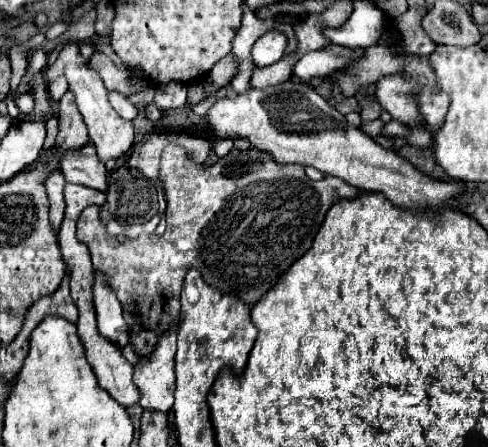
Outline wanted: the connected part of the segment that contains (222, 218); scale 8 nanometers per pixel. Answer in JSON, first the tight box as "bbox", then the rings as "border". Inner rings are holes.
{"bbox":[76,144,358,412],"border":[[[168,144],[168,146],[162,150],[162,156],[160,156],[160,182],[162,182],[162,186],[164,186],[166,202],[168,202],[168,206],[166,206],[166,222],[168,222],[168,226],[166,226],[166,232],[164,232],[162,236],[148,236],[148,238],[142,238],[142,236],[140,236],[140,238],[128,240],[128,242],[116,240],[114,236],[110,236],[110,234],[106,232],[106,226],[100,222],[100,208],[98,208],[96,204],[82,210],[82,214],[80,214],[80,218],[78,218],[76,236],[78,236],[80,242],[84,242],[84,244],[90,248],[94,268],[106,276],[108,286],[114,290],[114,294],[116,294],[118,300],[122,302],[124,310],[126,310],[128,314],[132,314],[132,316],[138,316],[138,318],[140,318],[140,326],[142,326],[144,330],[154,332],[154,334],[158,336],[158,342],[156,342],[152,354],[146,356],[146,358],[140,358],[140,362],[134,366],[134,384],[136,384],[136,386],[140,388],[140,392],[142,392],[140,406],[142,406],[144,410],[168,412],[168,410],[172,408],[172,402],[174,402],[172,394],[174,394],[174,388],[176,388],[174,352],[176,352],[176,336],[178,336],[178,326],[180,326],[180,322],[176,320],[176,318],[178,318],[178,312],[180,312],[180,288],[182,288],[182,282],[184,282],[184,276],[188,274],[188,270],[190,270],[190,268],[196,268],[196,270],[202,274],[202,278],[206,280],[206,284],[218,288],[222,294],[236,296],[238,300],[242,300],[246,306],[252,308],[262,296],[266,296],[266,292],[268,292],[272,286],[276,286],[276,282],[280,280],[280,276],[282,276],[300,256],[304,256],[304,254],[310,250],[312,240],[314,240],[318,228],[322,226],[324,216],[326,216],[326,212],[330,210],[330,206],[336,204],[336,202],[342,200],[342,198],[354,198],[354,196],[358,194],[358,190],[356,190],[354,186],[346,184],[344,180],[334,178],[334,176],[324,178],[324,180],[320,180],[320,182],[314,182],[314,180],[310,180],[310,178],[306,176],[302,164],[274,164],[274,160],[270,160],[270,156],[266,156],[266,152],[258,152],[256,148],[250,148],[250,150],[246,150],[246,152],[242,152],[242,150],[230,150],[230,154],[224,156],[224,164],[222,164],[222,162],[216,162],[216,164],[210,166],[210,164],[200,164],[200,162],[196,162],[194,158],[190,158],[188,152],[186,152],[180,144]]]}

